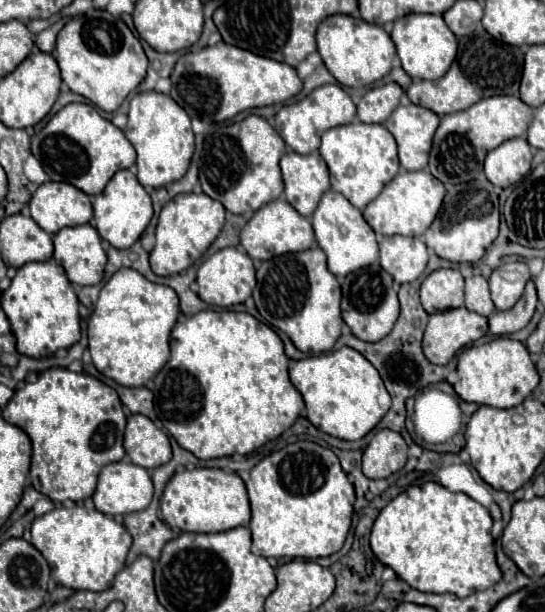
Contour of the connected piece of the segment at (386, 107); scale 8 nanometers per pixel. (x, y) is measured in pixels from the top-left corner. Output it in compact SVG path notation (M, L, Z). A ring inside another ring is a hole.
M397 83L373 87L357 105L357 115L363 123L383 123L399 105L403 89Z

